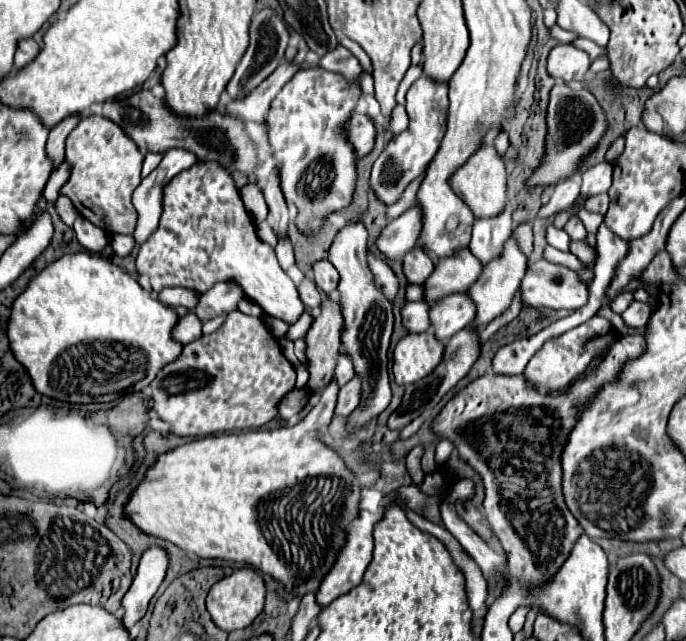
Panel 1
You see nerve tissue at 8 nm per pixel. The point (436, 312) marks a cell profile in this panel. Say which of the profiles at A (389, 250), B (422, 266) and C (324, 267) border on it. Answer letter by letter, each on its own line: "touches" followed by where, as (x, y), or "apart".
A: apart
B: apart
C: apart

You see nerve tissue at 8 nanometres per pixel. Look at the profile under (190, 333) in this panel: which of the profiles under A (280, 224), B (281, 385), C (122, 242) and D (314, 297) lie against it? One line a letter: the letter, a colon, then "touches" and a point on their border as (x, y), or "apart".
A: apart
B: touches (193, 340)
C: apart
D: apart

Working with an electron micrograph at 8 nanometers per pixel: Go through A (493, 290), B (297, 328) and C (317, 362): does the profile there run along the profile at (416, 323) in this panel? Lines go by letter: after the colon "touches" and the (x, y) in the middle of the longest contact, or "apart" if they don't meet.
A: apart
B: apart
C: apart

